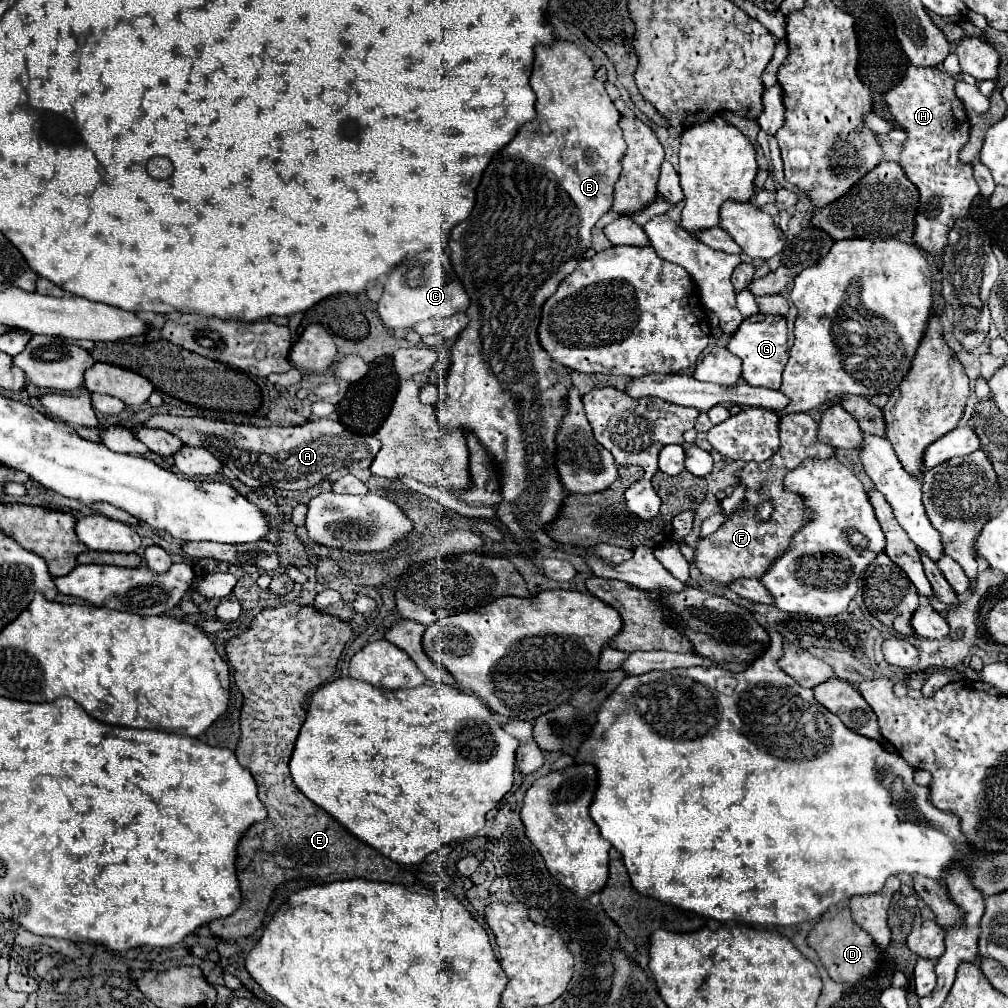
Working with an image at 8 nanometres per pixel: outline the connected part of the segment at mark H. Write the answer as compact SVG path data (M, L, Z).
M907 64L903 80L883 94L883 102L889 106L893 120L909 134L903 142L899 164L921 192L913 240L917 246L935 256L937 266L941 266L939 256L947 246L949 226L955 218L967 214L973 198L979 194L979 186L973 180L973 166L959 160L959 150L969 140L969 120L953 88L955 80L947 72Z

